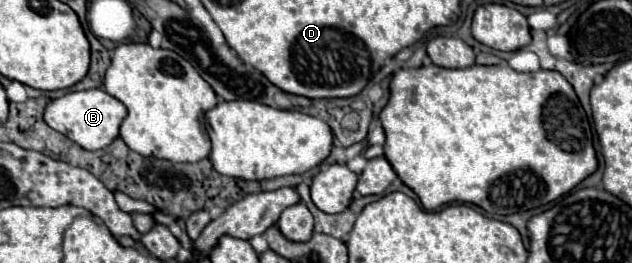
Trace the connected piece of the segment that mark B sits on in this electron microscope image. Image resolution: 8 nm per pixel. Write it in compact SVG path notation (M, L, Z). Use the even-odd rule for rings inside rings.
M104 88L68 92L62 98L52 100L44 110L46 124L54 128L56 132L68 136L72 142L76 142L84 150L106 148L114 138L118 138L118 130L124 118L126 118L126 106L114 96L110 96Z

